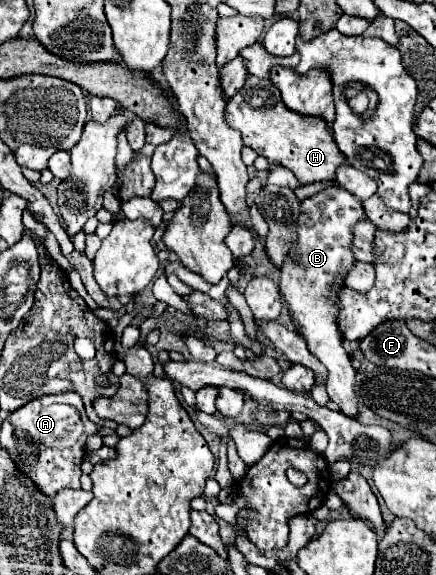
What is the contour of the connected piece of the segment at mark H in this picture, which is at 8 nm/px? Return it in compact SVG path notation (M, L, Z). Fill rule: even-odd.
M249 74L245 78L245 86L233 98L229 98L225 106L225 120L231 128L241 132L245 146L269 162L289 168L301 184L333 180L337 166L345 162L345 156L341 156L325 120L289 112L281 104L277 86L271 80Z

